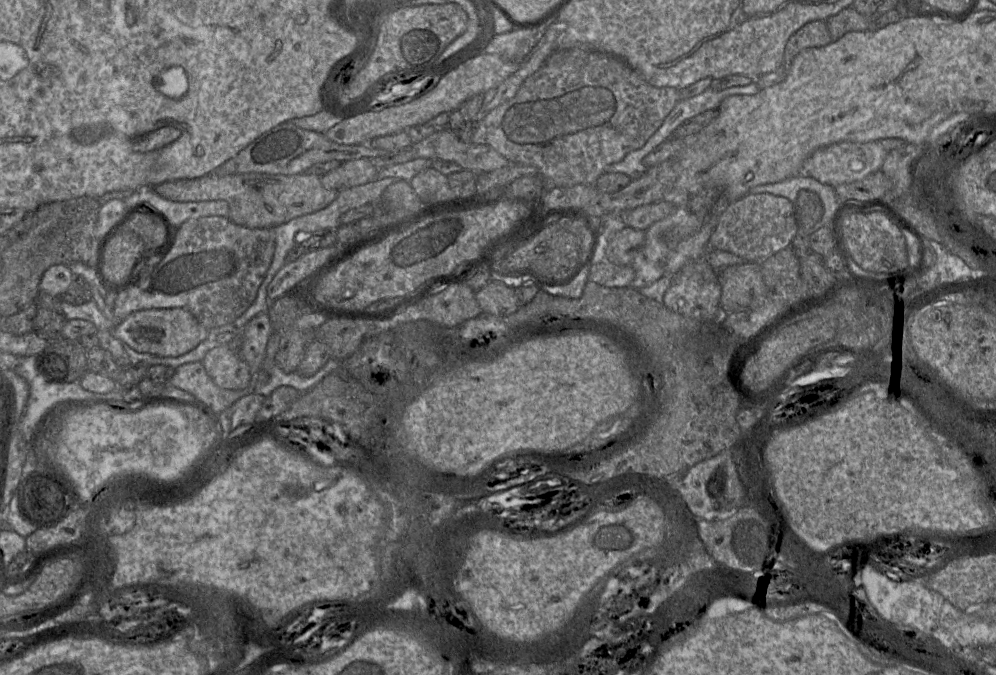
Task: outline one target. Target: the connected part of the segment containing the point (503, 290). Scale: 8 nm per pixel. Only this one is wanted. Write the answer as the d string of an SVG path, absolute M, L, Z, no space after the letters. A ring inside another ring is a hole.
M491 280L475 297L482 312L494 316L508 316L520 308L515 288L498 281Z

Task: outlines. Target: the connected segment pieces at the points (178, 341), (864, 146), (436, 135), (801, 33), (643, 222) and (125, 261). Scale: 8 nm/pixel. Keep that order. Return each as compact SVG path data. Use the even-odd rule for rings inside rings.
M183 308L146 309L135 311L116 323L111 334L134 350L158 356L181 356L206 340L209 330Z
M843 141L817 149L803 163L801 174L813 177L823 184L833 187L863 179L867 175L881 170L887 156L879 141L855 143Z
M448 127L437 129L432 135L410 147L420 158L454 162L462 170L475 173L490 172L510 163L489 145L461 141Z
M811 21L796 31L787 41L783 64L791 64L795 56L803 49L822 47L832 42L825 21Z
M660 200L624 210L618 213L618 217L624 225L645 231L652 224L669 216L675 207L676 205L668 201Z
M153 211L133 213L128 220L116 227L107 240L103 251L103 273L111 284L117 287L133 281L134 268L147 255L156 252L168 243L168 223L165 218Z

